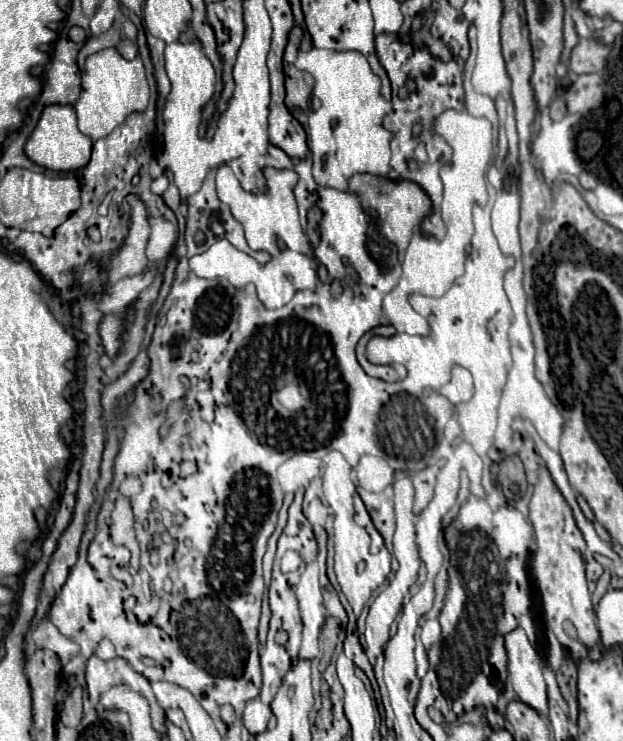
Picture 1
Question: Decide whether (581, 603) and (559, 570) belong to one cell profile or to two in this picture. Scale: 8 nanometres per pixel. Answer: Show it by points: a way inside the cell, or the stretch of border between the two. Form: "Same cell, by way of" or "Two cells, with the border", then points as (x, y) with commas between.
Same cell, by way of (570, 586)

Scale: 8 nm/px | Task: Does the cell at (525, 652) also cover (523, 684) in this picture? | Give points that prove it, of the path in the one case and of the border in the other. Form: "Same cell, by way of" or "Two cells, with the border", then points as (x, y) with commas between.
Same cell, by way of (526, 668)

